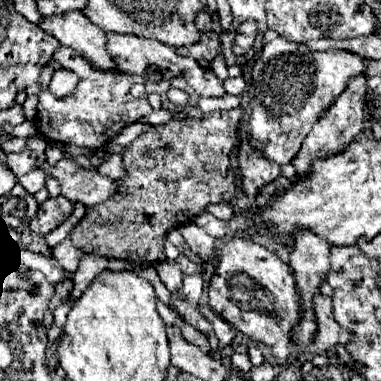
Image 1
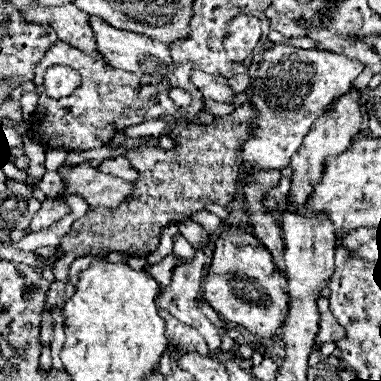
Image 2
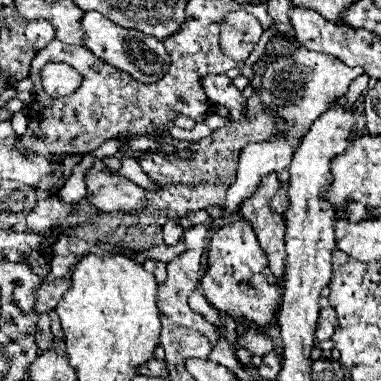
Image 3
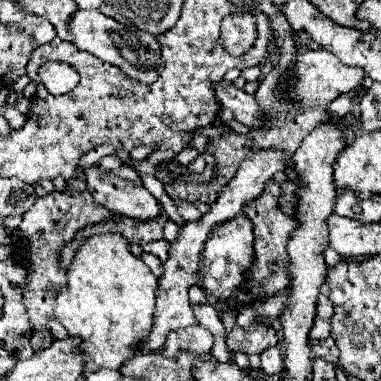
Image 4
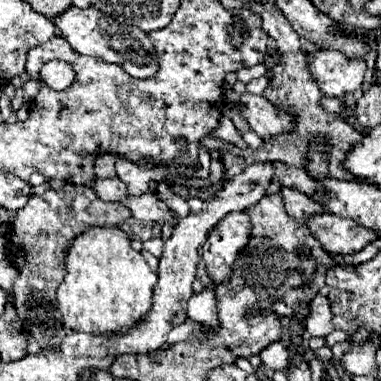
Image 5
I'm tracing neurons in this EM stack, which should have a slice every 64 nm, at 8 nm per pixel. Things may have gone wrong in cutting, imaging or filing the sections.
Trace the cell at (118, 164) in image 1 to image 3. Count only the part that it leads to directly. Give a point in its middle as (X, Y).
(130, 170)

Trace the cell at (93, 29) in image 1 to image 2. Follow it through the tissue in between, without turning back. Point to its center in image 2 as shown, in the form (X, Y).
(72, 27)

